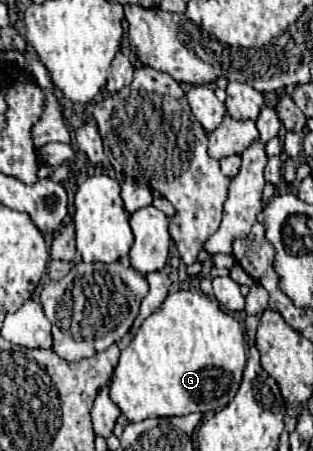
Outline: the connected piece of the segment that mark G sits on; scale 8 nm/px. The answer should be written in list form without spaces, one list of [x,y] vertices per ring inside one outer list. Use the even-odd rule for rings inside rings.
[[[178,290],[170,294],[162,306],[152,312],[140,326],[134,340],[122,350],[118,366],[110,382],[110,398],[128,418],[128,422],[142,422],[146,418],[184,416],[192,412],[216,412],[224,408],[240,388],[246,366],[246,340],[240,324],[206,294]]]

